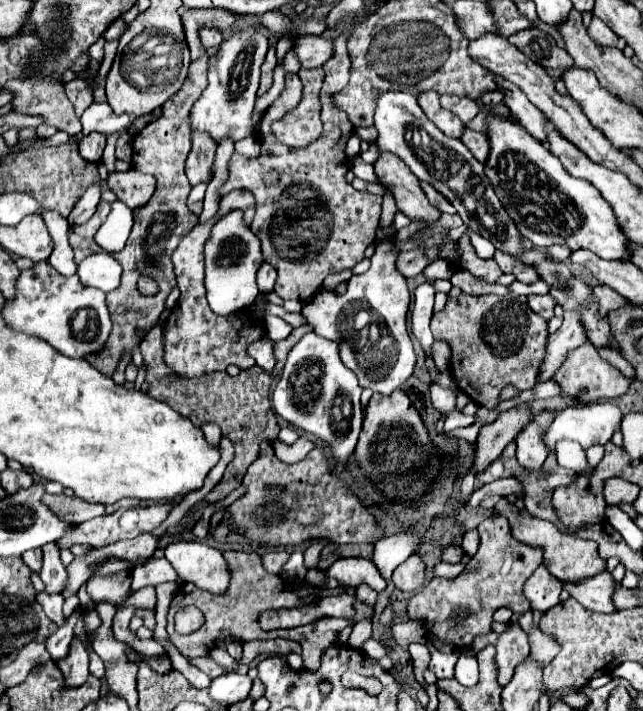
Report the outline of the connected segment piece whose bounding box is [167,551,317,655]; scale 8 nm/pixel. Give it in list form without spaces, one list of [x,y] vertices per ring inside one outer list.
[[[227,551],[225,553],[227,563],[231,565],[231,585],[229,591],[223,597],[215,597],[211,593],[203,593],[203,589],[195,587],[193,583],[187,583],[181,587],[181,591],[175,595],[171,607],[169,607],[169,615],[167,621],[173,623],[173,615],[175,611],[181,609],[181,605],[195,605],[203,615],[205,615],[205,625],[201,629],[197,629],[195,633],[189,635],[177,635],[173,633],[171,639],[187,639],[189,645],[189,655],[207,655],[213,647],[215,641],[221,637],[221,633],[233,635],[233,639],[245,643],[245,641],[253,641],[253,639],[269,639],[269,633],[261,629],[259,625],[259,615],[269,611],[269,609],[281,609],[281,607],[295,607],[295,605],[303,605],[303,603],[311,603],[317,601],[315,597],[309,599],[299,599],[295,595],[295,585],[289,583],[287,579],[279,577],[279,575],[271,575],[263,569],[259,555],[257,553],[245,553],[245,551]]]

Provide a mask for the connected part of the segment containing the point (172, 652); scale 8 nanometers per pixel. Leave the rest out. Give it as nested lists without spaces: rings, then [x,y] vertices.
[[[159,641],[165,649],[167,649],[167,653],[169,653],[169,657],[173,659],[173,663],[175,663],[175,667],[189,679],[189,683],[191,685],[195,685],[197,689],[205,689],[205,687],[209,687],[211,685],[211,679],[209,677],[205,677],[203,675],[203,671],[199,671],[197,667],[193,667],[181,653],[179,653],[179,649],[171,643],[171,641]]]

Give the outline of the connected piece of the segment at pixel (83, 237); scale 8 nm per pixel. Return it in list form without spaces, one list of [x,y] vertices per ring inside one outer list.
[[[101,203],[95,211],[95,215],[83,223],[83,225],[73,225],[69,229],[69,245],[73,247],[74,260],[78,265],[87,255],[101,251],[101,247],[95,243],[95,233],[101,227],[101,223],[105,221],[105,215],[109,213],[109,209],[105,209],[107,203]]]

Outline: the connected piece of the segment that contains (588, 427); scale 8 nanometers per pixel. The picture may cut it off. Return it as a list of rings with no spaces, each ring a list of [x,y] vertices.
[[[609,401],[567,407],[557,411],[551,429],[545,433],[545,441],[549,451],[555,449],[559,439],[577,441],[583,449],[589,449],[591,445],[605,445],[611,441],[613,433],[621,429],[621,419],[621,409]]]

